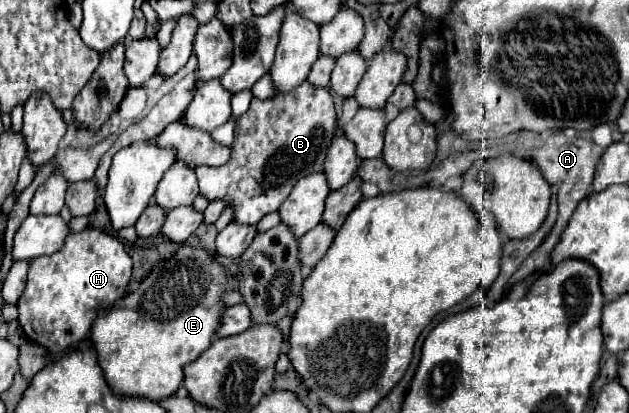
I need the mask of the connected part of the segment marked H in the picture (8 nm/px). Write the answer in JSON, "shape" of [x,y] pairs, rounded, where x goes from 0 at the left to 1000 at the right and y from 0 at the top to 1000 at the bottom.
{"shape":[[[157,552],[113,562],[94,610],[49,630],[43,697],[27,731],[30,785],[43,823],[78,852],[126,833],[141,809],[157,751],[176,746],[199,717],[208,649],[211,634],[186,576]]]}

